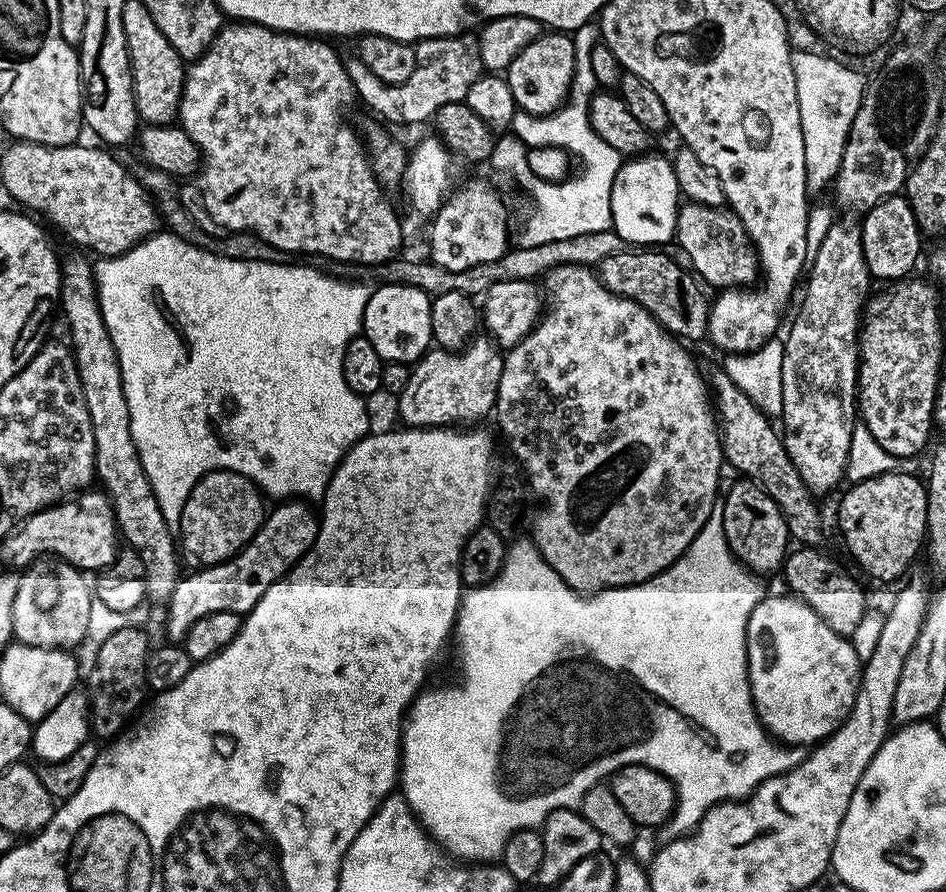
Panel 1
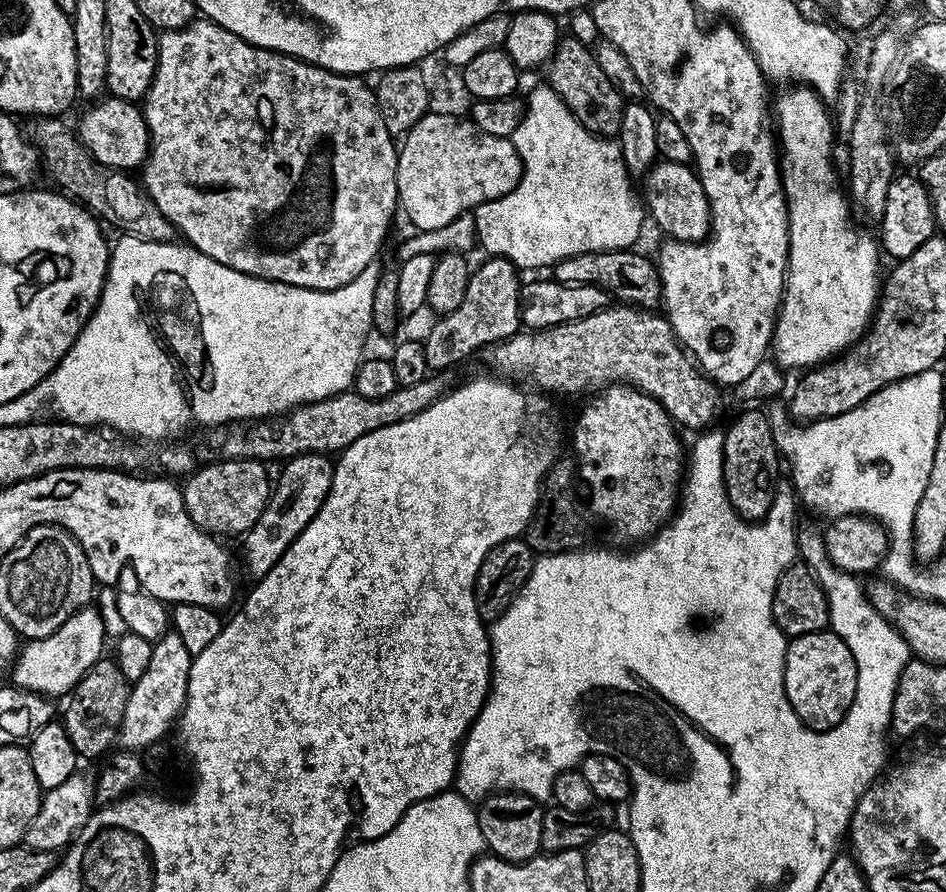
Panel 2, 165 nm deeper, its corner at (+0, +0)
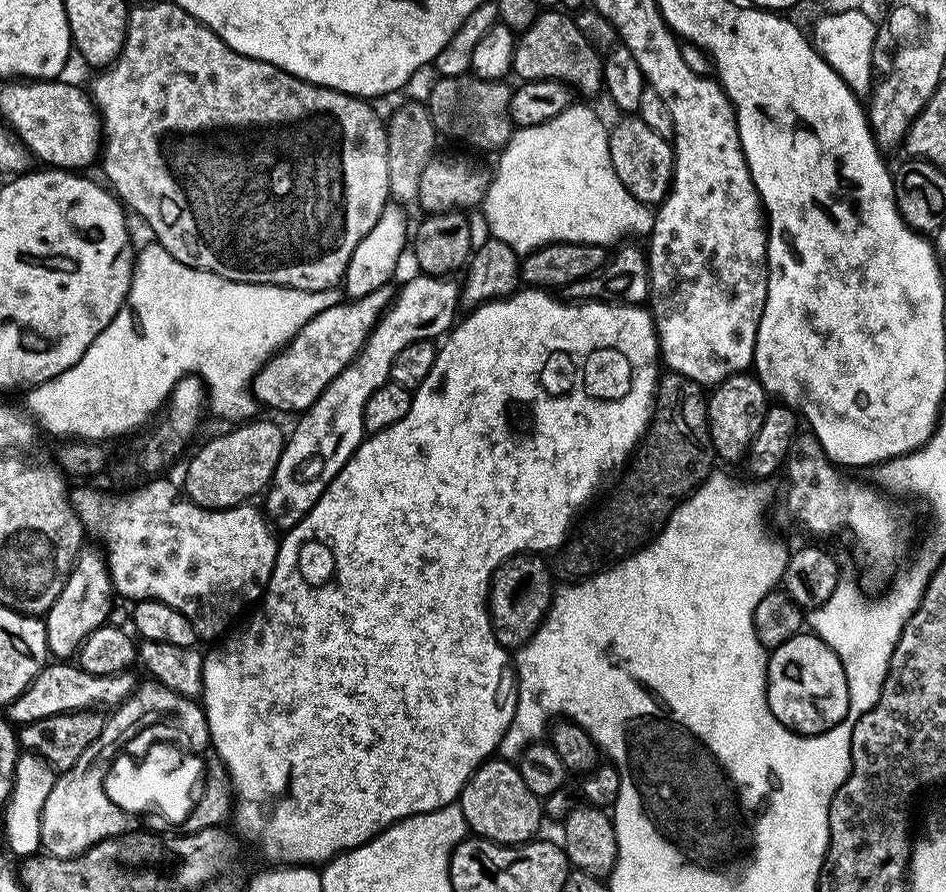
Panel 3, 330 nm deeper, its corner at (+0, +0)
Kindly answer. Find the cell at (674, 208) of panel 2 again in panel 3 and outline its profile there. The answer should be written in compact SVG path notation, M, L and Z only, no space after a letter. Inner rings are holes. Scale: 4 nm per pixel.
M624 114L608 134L610 162L626 190L649 206L659 205L668 194L672 180L674 148L665 137L654 134L638 114Z

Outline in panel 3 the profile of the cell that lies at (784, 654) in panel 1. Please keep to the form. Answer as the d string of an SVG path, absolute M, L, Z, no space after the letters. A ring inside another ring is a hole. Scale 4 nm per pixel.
M801 630L794 638L771 649L768 657L768 705L791 732L817 736L842 722L848 713L848 683L840 654L820 636Z

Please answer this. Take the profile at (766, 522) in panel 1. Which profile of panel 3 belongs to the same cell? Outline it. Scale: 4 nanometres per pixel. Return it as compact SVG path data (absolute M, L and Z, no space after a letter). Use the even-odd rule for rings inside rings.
M747 371L738 372L735 376L727 376L707 393L706 399L713 453L719 459L721 456L724 460L743 461L747 457L752 439L756 437L764 421L766 393L759 379Z

